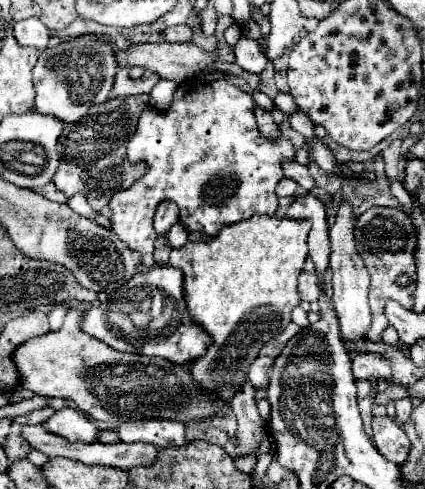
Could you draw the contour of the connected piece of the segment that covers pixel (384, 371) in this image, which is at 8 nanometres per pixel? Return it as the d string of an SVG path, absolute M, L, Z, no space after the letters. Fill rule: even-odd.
M362 353L352 357L352 375L356 379L368 379L370 375L378 375L380 379L388 379L390 375L390 363L374 353Z

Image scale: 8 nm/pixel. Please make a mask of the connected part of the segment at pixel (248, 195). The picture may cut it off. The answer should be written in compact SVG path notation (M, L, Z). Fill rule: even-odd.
M188 79L178 85L174 93L174 101L170 109L158 111L154 107L146 107L140 115L138 129L134 137L128 141L128 159L138 163L146 163L146 173L138 179L132 187L118 191L108 207L110 207L110 225L112 231L132 249L142 255L146 267L154 263L154 241L156 231L152 227L152 217L156 205L164 199L178 201L180 207L180 223L188 231L200 231L214 237L224 225L232 225L252 215L274 215L276 205L276 185L284 177L282 165L296 159L296 147L284 135L278 139L268 139L260 135L258 123L254 119L254 101L252 95L242 91L240 87L220 79L220 81L202 81L202 79Z

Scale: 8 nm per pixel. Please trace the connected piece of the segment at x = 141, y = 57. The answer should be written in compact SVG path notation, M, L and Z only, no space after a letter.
M218 39L218 45L212 53L196 47L194 43L146 43L146 45L132 45L130 49L126 51L120 51L116 49L116 59L118 59L118 65L120 67L142 67L142 69L152 69L156 73L160 73L162 79L170 79L174 83L182 83L184 79L192 77L196 71L202 71L202 69L208 69L214 65L214 61L224 61L224 63L236 63L236 57L234 57L234 51L232 47L224 41L224 39Z

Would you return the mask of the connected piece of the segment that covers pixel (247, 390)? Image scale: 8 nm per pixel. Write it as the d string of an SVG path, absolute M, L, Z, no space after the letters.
M244 379L242 389L232 399L232 411L238 417L238 435L236 435L236 449L238 455L250 453L262 445L266 439L266 427L264 421L258 415L256 409L256 387L250 383L250 379Z

